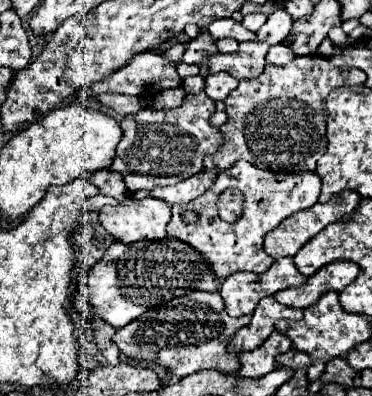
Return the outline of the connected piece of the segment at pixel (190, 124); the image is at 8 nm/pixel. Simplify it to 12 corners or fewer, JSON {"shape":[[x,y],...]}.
{"shape":[[205,92],[119,126],[111,164],[135,198],[201,172],[223,136]]}

